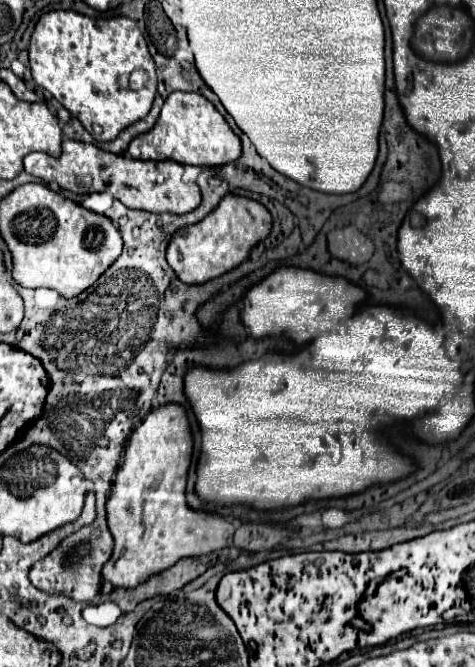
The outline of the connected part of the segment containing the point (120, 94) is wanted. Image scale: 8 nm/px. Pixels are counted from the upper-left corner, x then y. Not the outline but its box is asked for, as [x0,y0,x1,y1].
[30,11,157,141]

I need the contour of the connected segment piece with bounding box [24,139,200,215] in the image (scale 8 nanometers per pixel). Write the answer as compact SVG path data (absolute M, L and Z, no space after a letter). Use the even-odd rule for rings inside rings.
M62 141L60 157L50 157L48 153L30 153L24 159L24 171L50 183L52 179L62 187L78 195L88 195L94 191L106 191L114 199L122 201L130 209L142 209L150 213L176 213L184 215L200 205L200 189L192 181L184 181L184 165L176 161L142 161L126 155L114 155L98 149L92 143L82 141Z

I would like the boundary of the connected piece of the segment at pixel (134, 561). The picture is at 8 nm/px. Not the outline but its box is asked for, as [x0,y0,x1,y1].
[102,403,234,587]

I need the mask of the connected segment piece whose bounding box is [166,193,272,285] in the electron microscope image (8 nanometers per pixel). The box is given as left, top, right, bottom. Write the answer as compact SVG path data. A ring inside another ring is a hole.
M228 193L218 207L206 215L206 219L196 225L186 225L172 235L166 249L166 259L184 283L206 283L210 277L214 279L240 265L248 257L252 245L266 239L270 227L272 217L262 203Z

